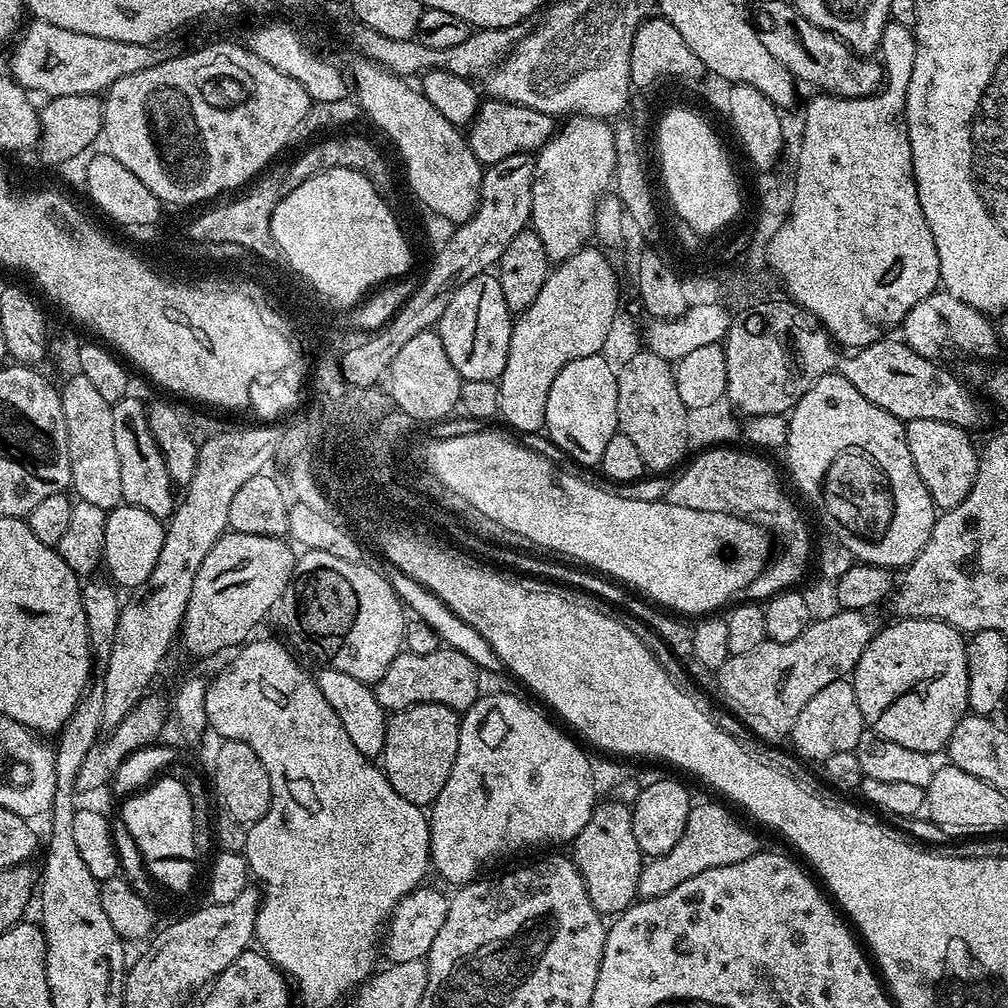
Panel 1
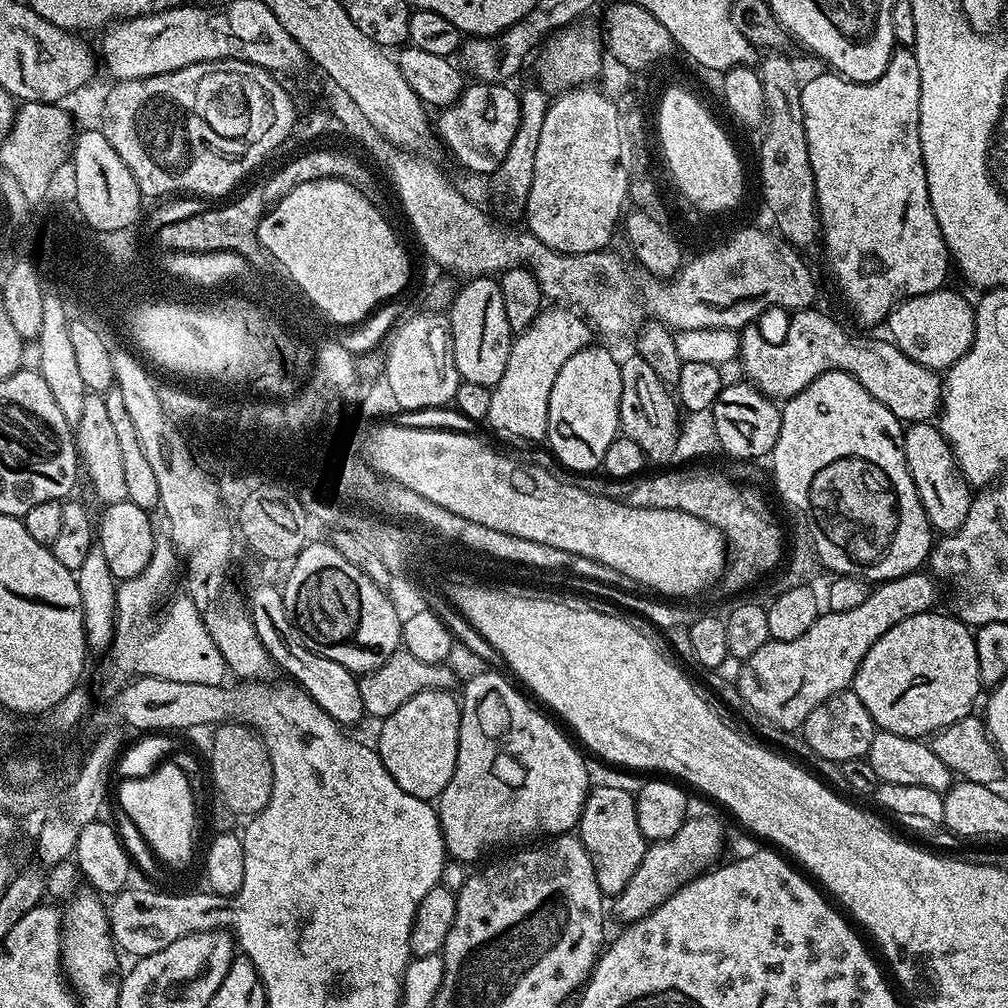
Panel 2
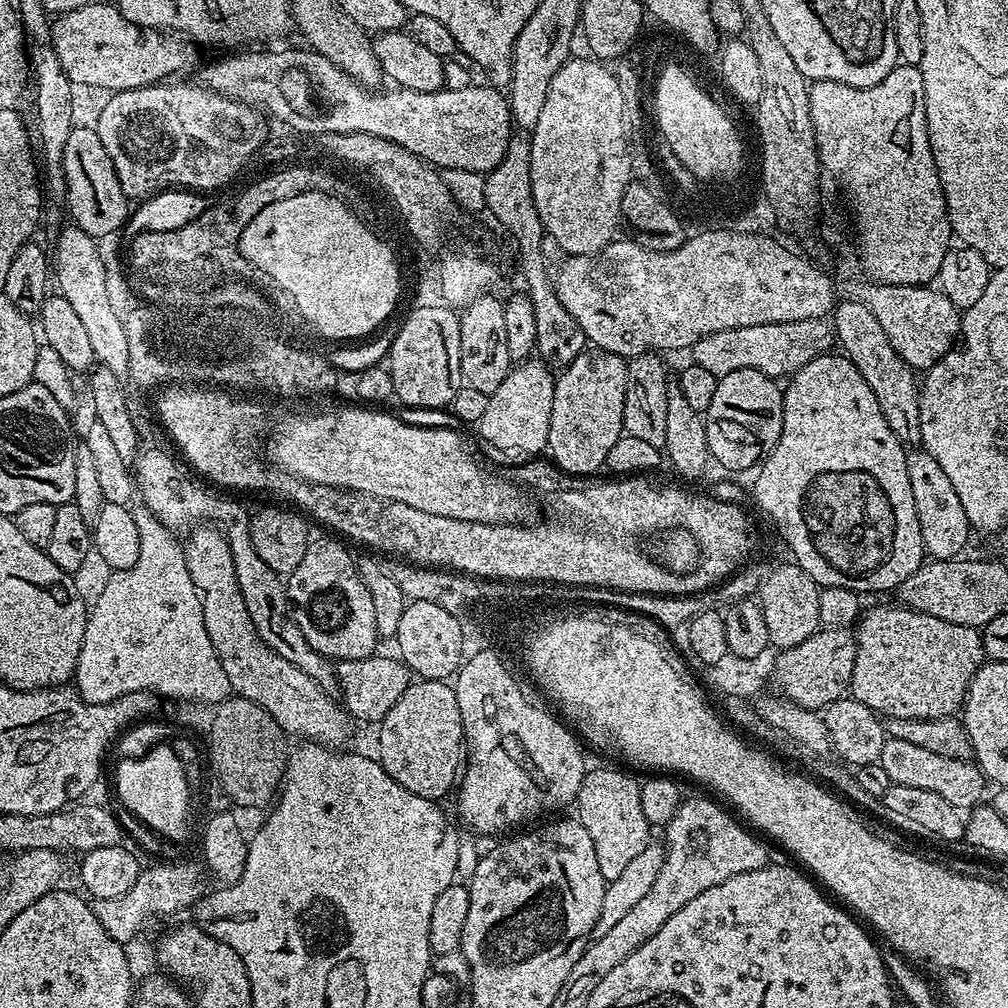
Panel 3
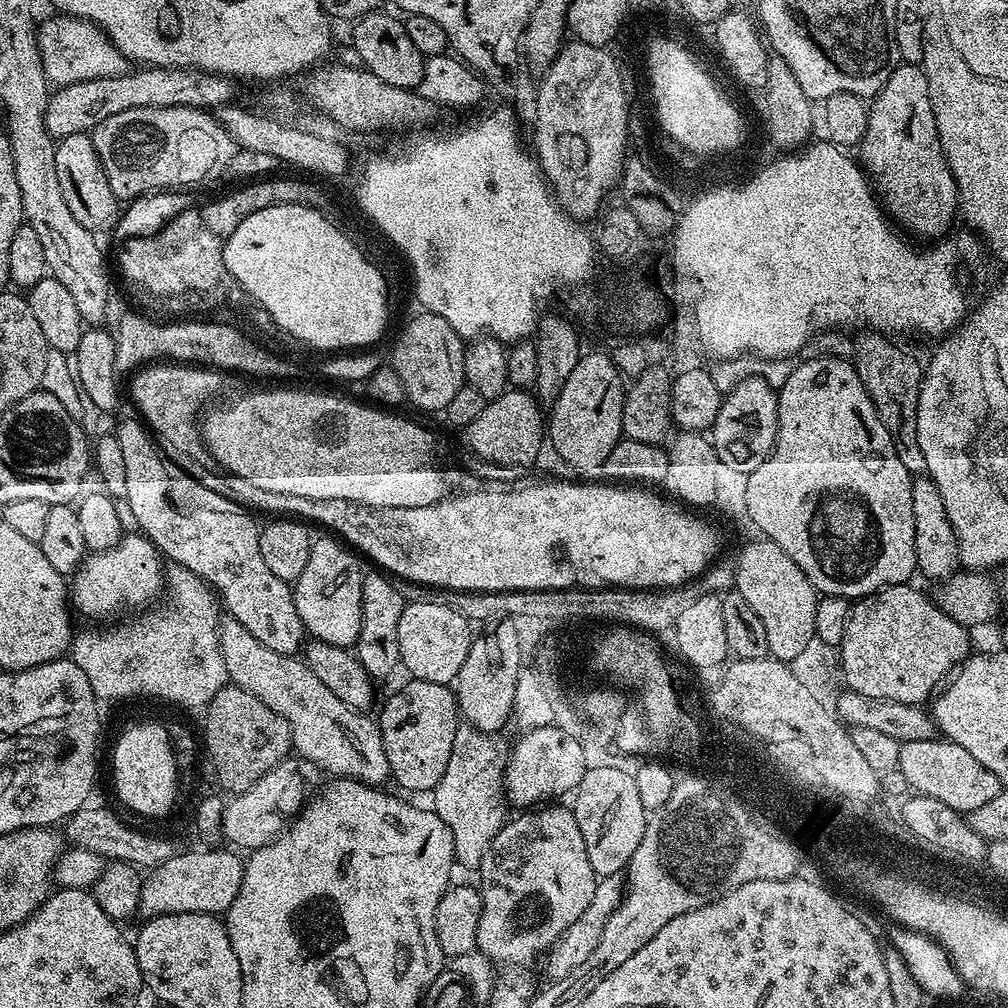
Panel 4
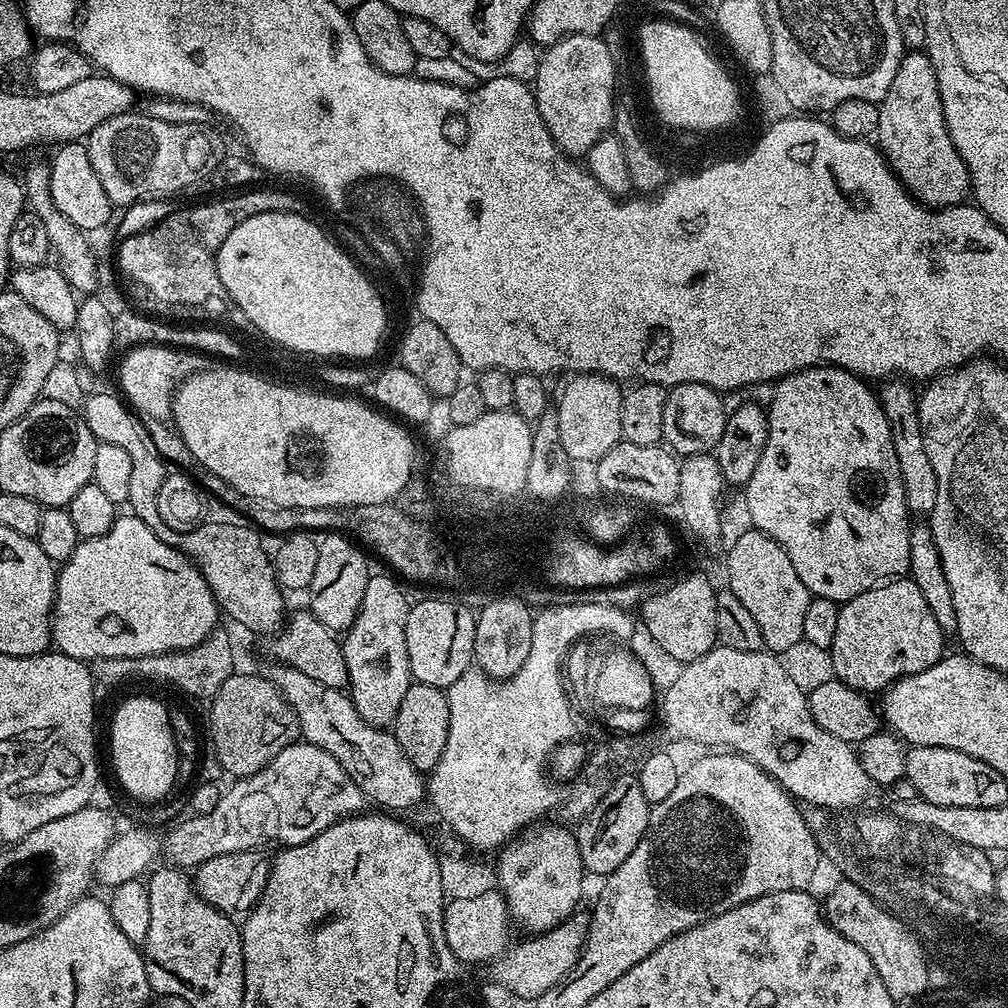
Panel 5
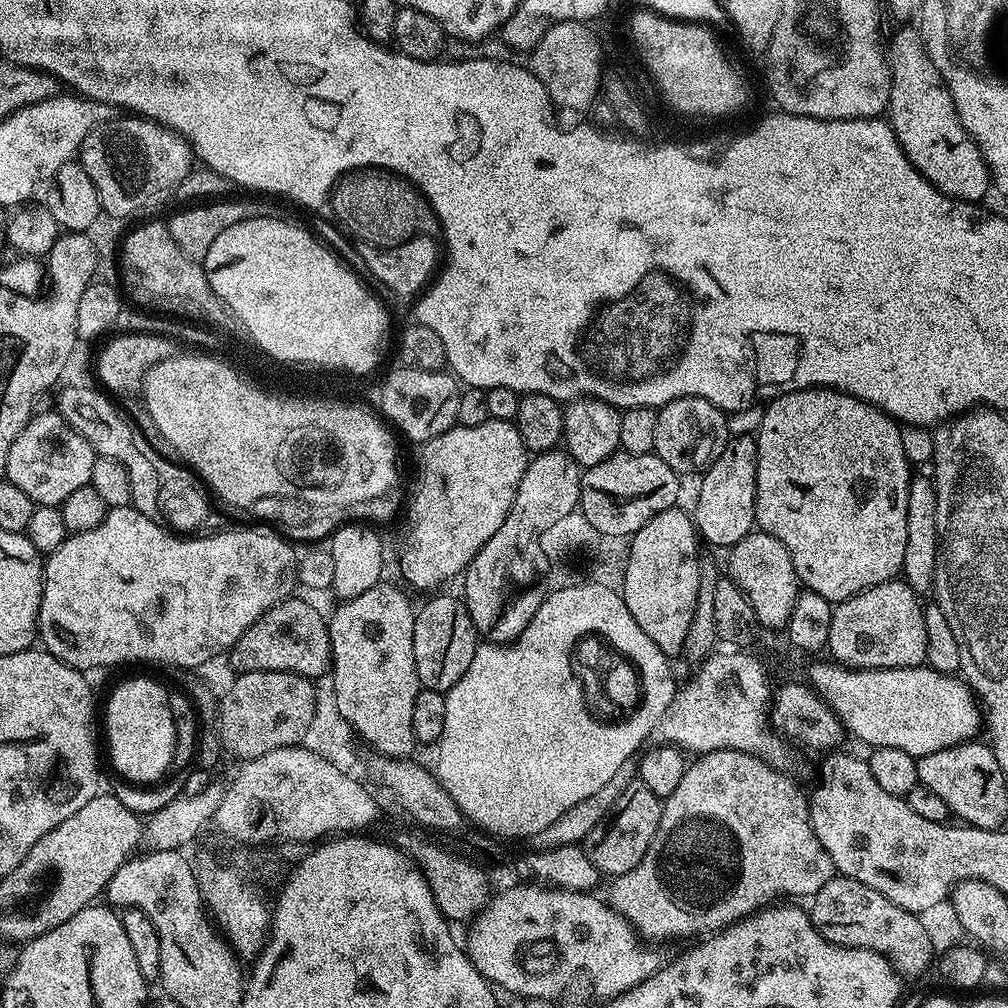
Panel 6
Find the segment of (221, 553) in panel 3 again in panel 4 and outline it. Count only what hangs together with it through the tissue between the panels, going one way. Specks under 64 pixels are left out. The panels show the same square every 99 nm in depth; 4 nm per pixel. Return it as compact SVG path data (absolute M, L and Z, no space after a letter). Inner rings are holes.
M231 618L219 621L220 652L226 664L228 679L235 687L246 690L258 698L258 702L266 702L274 714L282 717L292 731L292 747L295 755L301 760L314 762L316 767L323 770L329 777L345 780L361 780L363 784L384 786L389 783L390 771L386 760L386 750L382 746L382 734L379 723L372 720L363 711L346 706L342 698L338 698L322 683L307 664L296 656L283 656L278 650L270 650L270 646L262 646L242 622Z

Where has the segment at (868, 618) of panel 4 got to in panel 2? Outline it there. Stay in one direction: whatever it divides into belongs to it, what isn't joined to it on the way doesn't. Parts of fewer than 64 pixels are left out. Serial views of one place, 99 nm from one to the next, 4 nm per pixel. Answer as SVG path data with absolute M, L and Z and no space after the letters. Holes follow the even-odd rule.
M940 610L914 614L898 622L898 626L890 626L862 658L851 691L858 694L879 731L902 734L911 740L935 736L940 729L970 715L972 703L979 698L980 692L982 696L973 629L955 615L943 616Z

